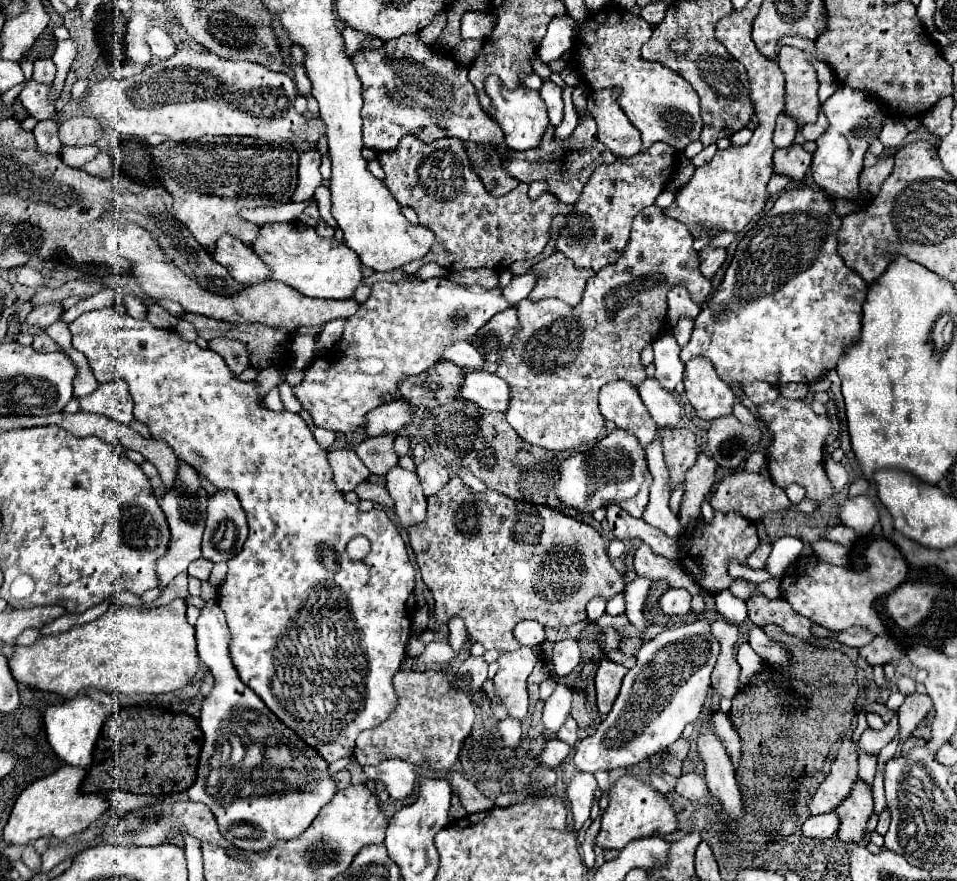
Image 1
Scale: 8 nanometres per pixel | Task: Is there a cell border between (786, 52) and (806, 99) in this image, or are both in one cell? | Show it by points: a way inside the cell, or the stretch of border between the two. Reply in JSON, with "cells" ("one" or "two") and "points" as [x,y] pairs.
{"cells":"one","points":[[790,69]]}

